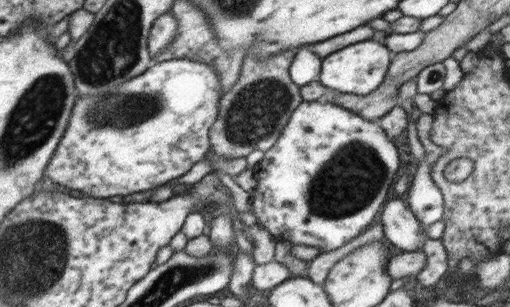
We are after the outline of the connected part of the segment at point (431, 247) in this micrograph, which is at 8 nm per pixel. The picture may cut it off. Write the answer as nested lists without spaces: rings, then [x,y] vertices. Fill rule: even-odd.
[[[426,240],[422,252],[426,255],[426,265],[417,274],[422,286],[437,284],[449,270],[448,256],[444,244],[439,240]]]

